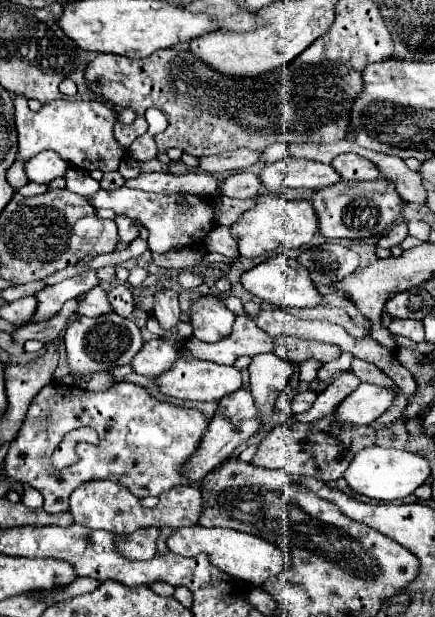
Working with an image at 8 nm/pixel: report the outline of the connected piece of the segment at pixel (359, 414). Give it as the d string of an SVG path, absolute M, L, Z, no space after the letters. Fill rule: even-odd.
M360 384L334 408L334 416L338 422L372 424L380 414L384 414L392 406L392 402L394 392L374 384Z

